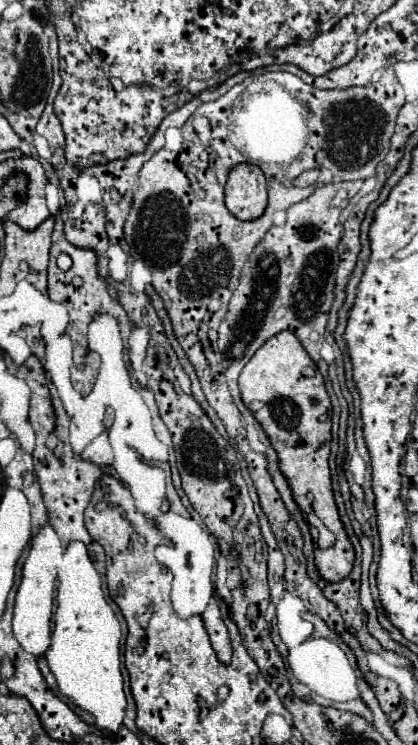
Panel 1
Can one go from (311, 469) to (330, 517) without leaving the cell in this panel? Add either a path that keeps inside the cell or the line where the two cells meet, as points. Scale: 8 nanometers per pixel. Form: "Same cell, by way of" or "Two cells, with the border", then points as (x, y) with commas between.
Same cell, by way of (316, 493)

